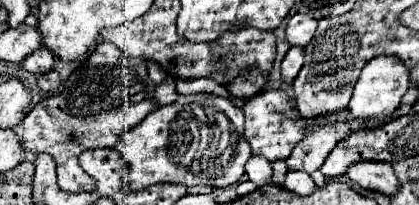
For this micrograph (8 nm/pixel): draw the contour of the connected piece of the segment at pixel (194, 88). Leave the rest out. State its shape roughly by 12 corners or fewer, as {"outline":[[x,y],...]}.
{"outline":[[180,78],[178,94],[210,92],[224,98],[228,90],[214,80]]}

